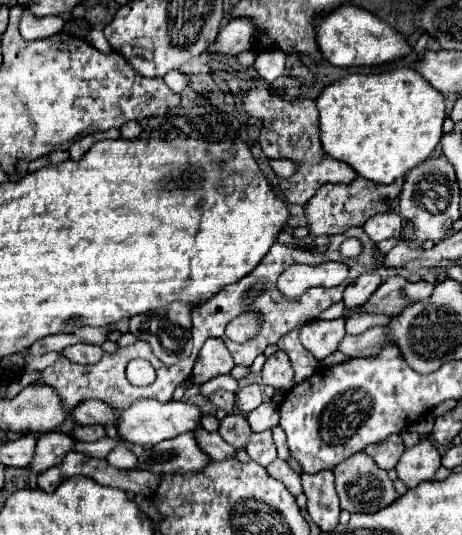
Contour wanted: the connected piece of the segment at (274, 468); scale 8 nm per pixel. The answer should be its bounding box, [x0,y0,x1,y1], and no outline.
[265,459,301,495]

